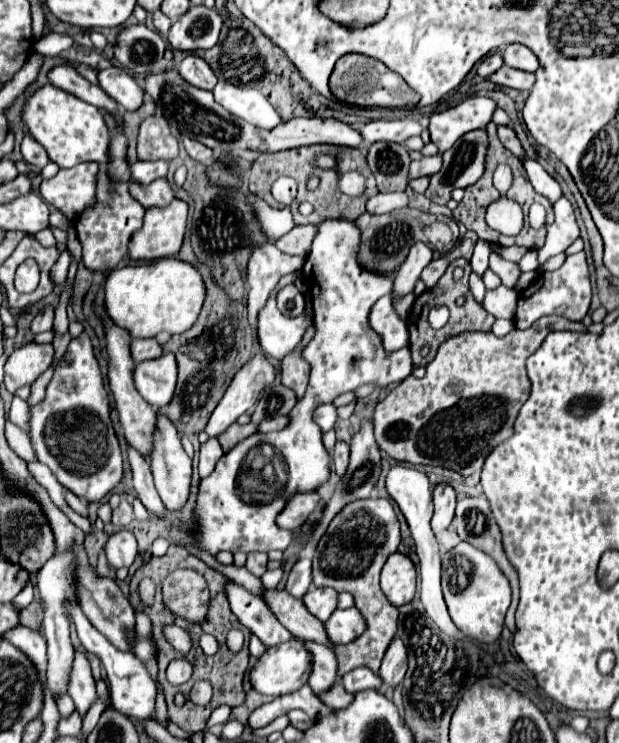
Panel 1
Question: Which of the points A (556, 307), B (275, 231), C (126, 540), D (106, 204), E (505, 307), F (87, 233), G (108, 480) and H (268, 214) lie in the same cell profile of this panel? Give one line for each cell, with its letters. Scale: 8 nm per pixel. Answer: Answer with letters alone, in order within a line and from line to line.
A
B H
C
D F
E
G

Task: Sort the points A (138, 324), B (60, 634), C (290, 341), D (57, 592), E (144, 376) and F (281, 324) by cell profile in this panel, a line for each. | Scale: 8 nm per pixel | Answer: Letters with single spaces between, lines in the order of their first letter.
A
B D
C F
E

